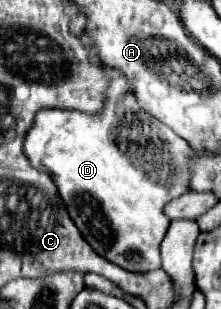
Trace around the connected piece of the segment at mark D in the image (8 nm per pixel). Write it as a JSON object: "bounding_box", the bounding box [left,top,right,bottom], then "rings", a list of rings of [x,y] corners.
{"bounding_box":[22,77,192,271],"rings":[[[124,77],[110,79],[100,113],[40,109],[24,137],[22,151],[34,169],[44,169],[52,175],[70,219],[98,255],[126,271],[154,271],[160,267],[158,245],[168,227],[168,219],[162,209],[170,199],[186,191],[190,179],[188,159],[192,149],[182,137],[176,137],[172,129],[138,107]]]}

